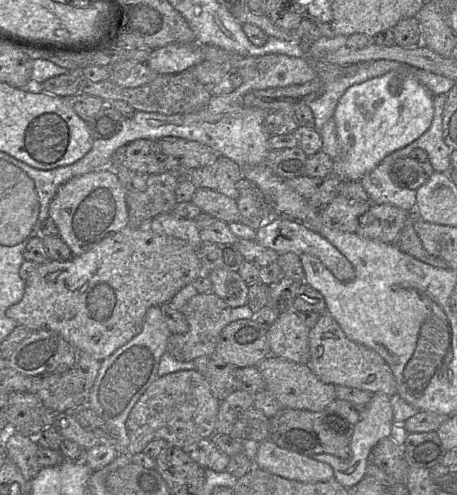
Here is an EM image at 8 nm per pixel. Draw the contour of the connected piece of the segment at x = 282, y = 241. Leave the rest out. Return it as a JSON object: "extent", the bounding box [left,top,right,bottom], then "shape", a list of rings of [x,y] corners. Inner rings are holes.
{"extent":[255,216,355,282],"shape":[[[274,216],[267,219],[264,224],[257,229],[255,240],[260,245],[270,248],[278,254],[287,252],[295,253],[298,256],[304,253],[310,254],[318,258],[323,265],[342,282],[351,281],[355,277],[355,275],[353,275],[352,264],[337,248],[320,234],[292,218],[286,216]]]}

